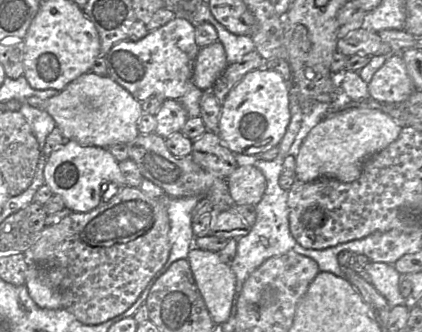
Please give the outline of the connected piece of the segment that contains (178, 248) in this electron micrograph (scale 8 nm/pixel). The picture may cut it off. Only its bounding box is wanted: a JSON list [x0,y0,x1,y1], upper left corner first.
[154,194,206,279]

